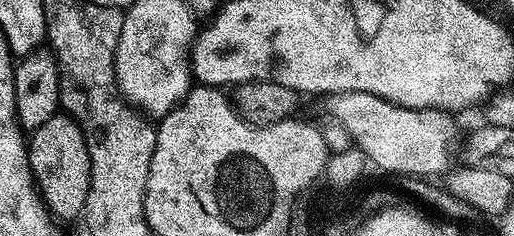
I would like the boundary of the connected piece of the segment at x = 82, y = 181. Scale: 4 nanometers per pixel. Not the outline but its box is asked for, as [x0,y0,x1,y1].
[27,113,92,220]

